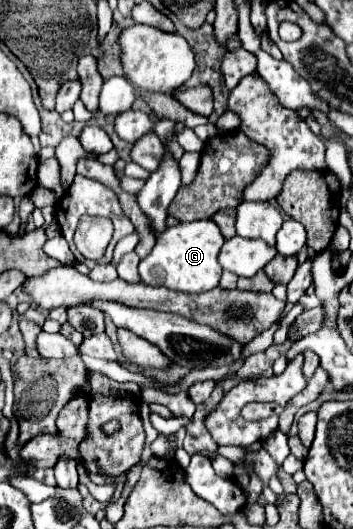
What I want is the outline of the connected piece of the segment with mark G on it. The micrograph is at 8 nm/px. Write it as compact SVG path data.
M195 220L195 222L179 222L173 228L167 228L153 248L153 252L141 260L139 274L141 282L149 286L165 286L177 292L201 294L219 284L221 266L217 262L217 254L223 246L225 238L221 236L217 224L213 220Z

